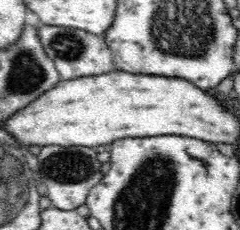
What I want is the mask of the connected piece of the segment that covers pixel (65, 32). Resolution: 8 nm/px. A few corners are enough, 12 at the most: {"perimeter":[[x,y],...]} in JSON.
{"perimeter":[[37,29],[61,80],[115,70],[103,35]]}

